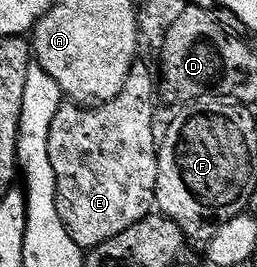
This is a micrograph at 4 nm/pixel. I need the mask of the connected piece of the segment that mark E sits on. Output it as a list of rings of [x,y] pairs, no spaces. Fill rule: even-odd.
[[[136,63],[131,67],[131,73],[125,79],[125,87],[111,101],[104,101],[94,107],[84,107],[78,103],[64,103],[57,111],[53,119],[53,127],[49,127],[49,163],[53,163],[53,175],[57,175],[57,215],[61,215],[61,223],[69,231],[73,243],[77,243],[80,249],[90,251],[113,239],[114,236],[126,231],[146,215],[152,212],[155,205],[155,188],[157,187],[157,133],[155,137],[155,117],[151,114],[151,100],[157,93],[157,81],[151,78],[151,69],[142,63]]]

